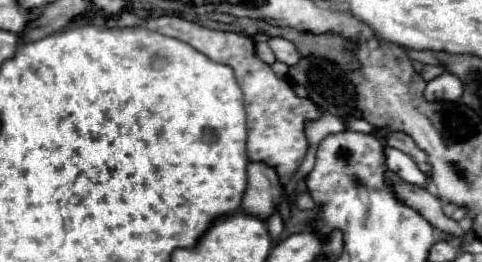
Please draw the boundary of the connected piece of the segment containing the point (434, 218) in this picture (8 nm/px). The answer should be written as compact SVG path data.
M387 170L385 172L385 182L393 188L393 194L399 198L399 202L411 206L415 212L419 212L425 220L429 220L431 226L443 230L445 234L451 236L463 236L465 230L461 228L459 222L451 220L449 216L445 216L443 212L443 202L429 192L427 188L419 188L419 186L411 186L409 182L403 182L395 172Z

